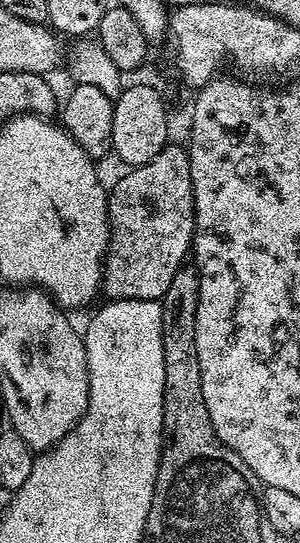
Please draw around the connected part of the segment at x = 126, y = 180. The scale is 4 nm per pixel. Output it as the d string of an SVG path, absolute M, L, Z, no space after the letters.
M174 142L167 143L161 154L150 164L140 164L126 170L126 173L115 182L114 188L109 189L108 199L110 202L110 251L106 254L106 262L102 270L103 293L107 292L110 300L156 300L161 301L162 295L172 286L172 278L187 263L192 252L194 243L194 191L190 181L190 154L185 147L182 148Z

